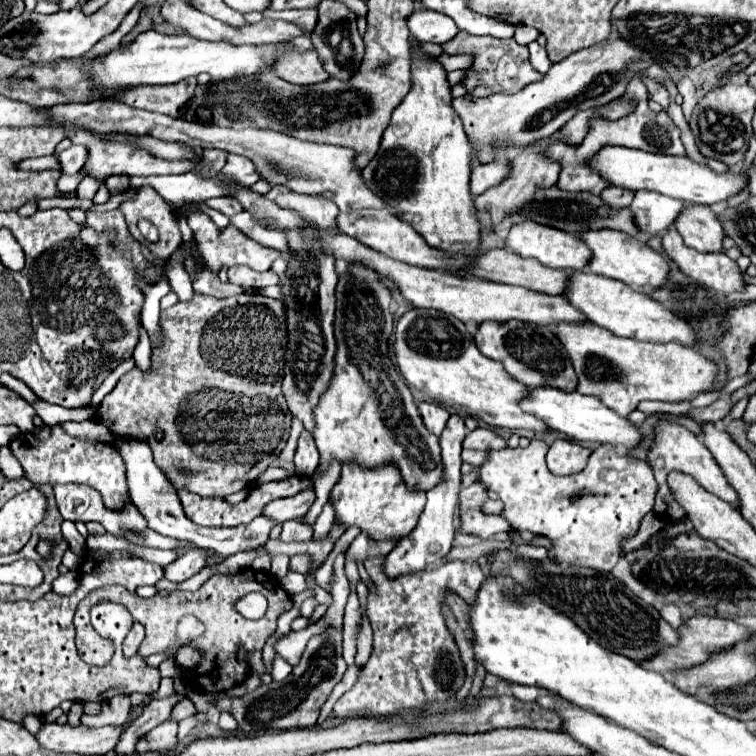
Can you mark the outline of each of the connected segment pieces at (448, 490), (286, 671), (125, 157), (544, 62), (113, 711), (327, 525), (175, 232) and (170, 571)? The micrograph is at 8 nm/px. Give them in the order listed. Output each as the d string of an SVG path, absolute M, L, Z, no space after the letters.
M456 413L450 415L446 429L440 435L440 447L442 447L442 459L444 459L444 483L440 483L438 487L430 489L426 493L426 507L420 515L420 523L416 525L416 531L412 531L412 535L408 535L408 539L402 539L386 557L382 563L382 571L386 573L386 577L396 579L400 575L408 575L414 571L422 571L430 565L434 565L436 561L440 561L452 547L452 539L454 539L454 531L456 531L456 507L458 507L458 493L460 493L460 467L462 467L462 441L466 437L466 427L464 427L464 419Z
M276 654L276 659L274 659L274 669L272 669L272 679L274 681L284 681L288 675L290 675L292 667L288 667L288 663L284 663L280 659L280 655Z
M78 131L68 138L72 143L80 143L88 149L88 159L84 167L80 169L82 177L92 177L99 183L99 189L93 198L95 204L105 203L110 194L106 187L106 179L112 175L138 175L138 177L150 177L150 175L174 175L174 173L188 173L188 163L164 163L160 159L152 159L152 155L144 155L144 151L132 151L132 147L120 147L120 143L104 143L102 139L92 139L88 132Z
M532 41L532 43L528 45L528 49L530 49L530 63L532 63L540 73L546 73L546 71L550 69L550 65L552 65L552 61L550 61L548 55L546 55L546 49L540 47L536 41Z
M117 695L114 697L114 705L110 701L102 703L102 711L98 715L82 715L82 725L86 727L123 725L128 719L130 708L129 695Z
M324 507L322 513L320 513L320 517L318 517L318 521L314 523L314 537L318 541L322 541L322 539L328 537L328 533L332 529L332 521L334 521L332 519L332 509L330 507Z
M150 185L140 187L140 191L138 191L138 195L134 199L124 201L120 205L120 211L126 217L126 223L130 227L132 237L138 239L144 245L148 245L148 241L144 239L144 235L136 227L138 219L142 219L142 217L144 219L150 219L158 227L160 241L148 245L148 249L152 253L156 253L158 259L168 259L168 255L174 253L174 247L180 245L178 215L172 211L170 203L164 201L154 187L150 187Z
M198 549L188 551L184 555L180 555L176 561L172 561L170 565L164 567L164 577L168 581L180 583L192 575L196 575L200 569L204 567L204 555L200 555Z

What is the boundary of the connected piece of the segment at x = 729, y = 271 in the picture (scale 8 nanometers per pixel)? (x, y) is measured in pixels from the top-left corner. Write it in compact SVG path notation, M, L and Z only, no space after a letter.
M670 229L662 237L662 247L664 247L664 253L680 267L680 271L686 277L690 277L714 291L730 293L730 291L740 291L744 287L742 273L740 273L736 261L732 261L722 251L700 253L688 245L684 245L684 241L680 239L680 233L674 229Z

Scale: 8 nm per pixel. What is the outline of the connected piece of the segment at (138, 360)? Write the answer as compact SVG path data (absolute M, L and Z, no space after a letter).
M142 329L142 331L140 331L140 341L138 341L136 349L134 349L134 363L136 363L136 367L138 367L140 371L144 371L144 373L148 373L148 371L152 369L152 361L150 361L150 355L152 355L150 339L148 339L146 331Z

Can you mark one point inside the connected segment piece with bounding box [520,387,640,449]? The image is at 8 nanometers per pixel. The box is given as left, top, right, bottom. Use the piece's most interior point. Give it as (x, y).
(584, 418)

